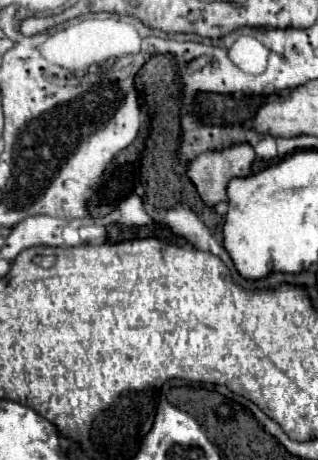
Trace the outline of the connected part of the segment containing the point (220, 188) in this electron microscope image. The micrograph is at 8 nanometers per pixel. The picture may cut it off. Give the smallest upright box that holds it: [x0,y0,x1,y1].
[188,143,256,207]

